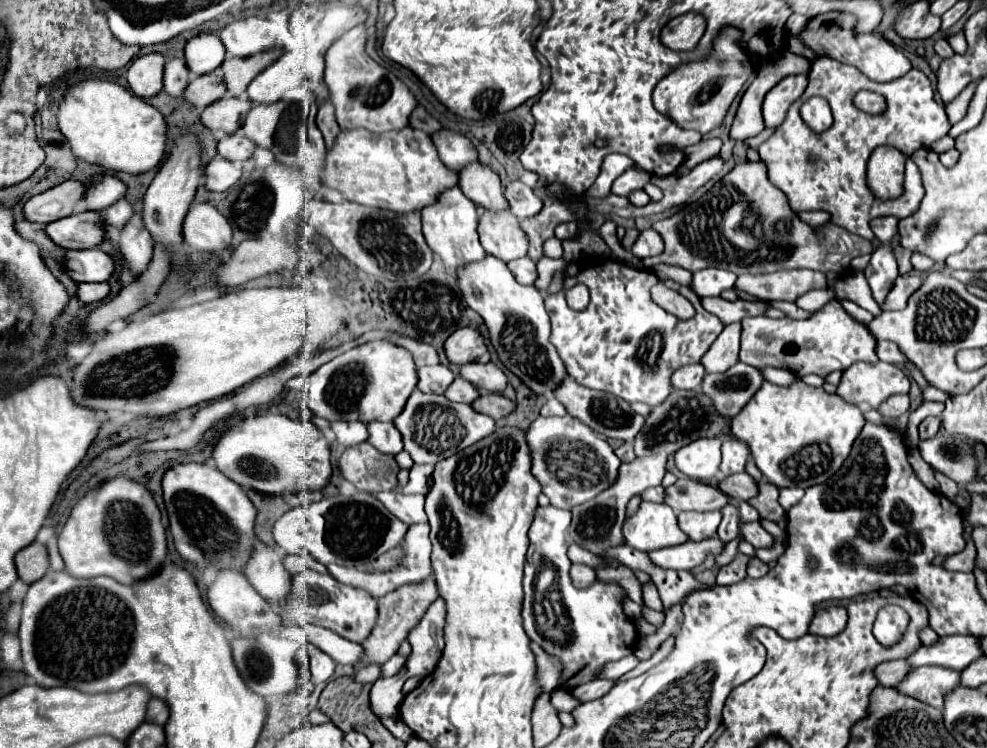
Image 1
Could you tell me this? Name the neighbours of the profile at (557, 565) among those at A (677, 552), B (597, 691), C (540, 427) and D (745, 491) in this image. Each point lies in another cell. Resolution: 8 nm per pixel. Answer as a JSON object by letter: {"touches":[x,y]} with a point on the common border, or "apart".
{"A":"apart","B":{"touches":[582,683]},"C":{"touches":[557,507]},"D":"apart"}

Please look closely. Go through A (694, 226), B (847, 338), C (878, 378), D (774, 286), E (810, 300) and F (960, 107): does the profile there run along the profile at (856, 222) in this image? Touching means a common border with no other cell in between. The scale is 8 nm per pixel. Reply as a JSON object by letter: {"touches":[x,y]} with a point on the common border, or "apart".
{"A":{"touches":[777,187]},"B":"apart","C":"apart","D":"apart","E":"apart","F":{"touches":[946,116]}}

